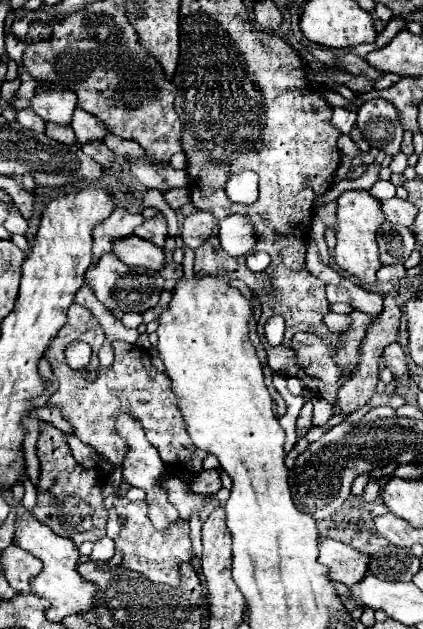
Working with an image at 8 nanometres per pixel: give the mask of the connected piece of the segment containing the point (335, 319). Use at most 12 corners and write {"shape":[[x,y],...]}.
{"shape":[[328,314],[324,324],[330,332],[342,334],[350,328],[346,314]]}

